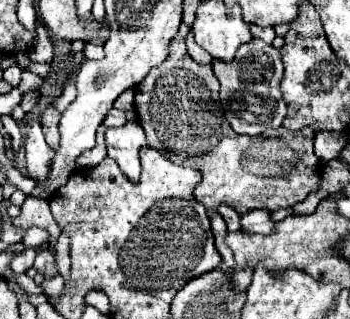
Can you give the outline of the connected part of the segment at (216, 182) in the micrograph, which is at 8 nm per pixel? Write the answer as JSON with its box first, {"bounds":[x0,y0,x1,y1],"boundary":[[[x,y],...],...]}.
{"bounds":[135,23,321,215],"boundary":[[[181,23],[175,39],[171,41],[167,61],[161,67],[151,69],[145,81],[139,87],[135,87],[137,119],[147,133],[147,147],[157,149],[159,153],[163,151],[163,155],[177,165],[185,165],[201,171],[201,181],[195,187],[193,195],[199,203],[205,205],[207,215],[215,215],[219,205],[229,205],[239,215],[243,215],[261,207],[275,211],[275,209],[285,209],[295,203],[301,203],[311,191],[319,187],[319,179],[321,179],[321,165],[313,153],[313,137],[315,137],[313,131],[311,129],[287,131],[285,127],[279,127],[271,131],[273,137],[269,137],[269,131],[259,137],[237,135],[231,129],[229,121],[221,117],[221,111],[213,107],[221,103],[219,103],[219,81],[213,75],[211,65],[199,65],[187,53],[185,37],[189,31],[191,29],[185,23]]]}

